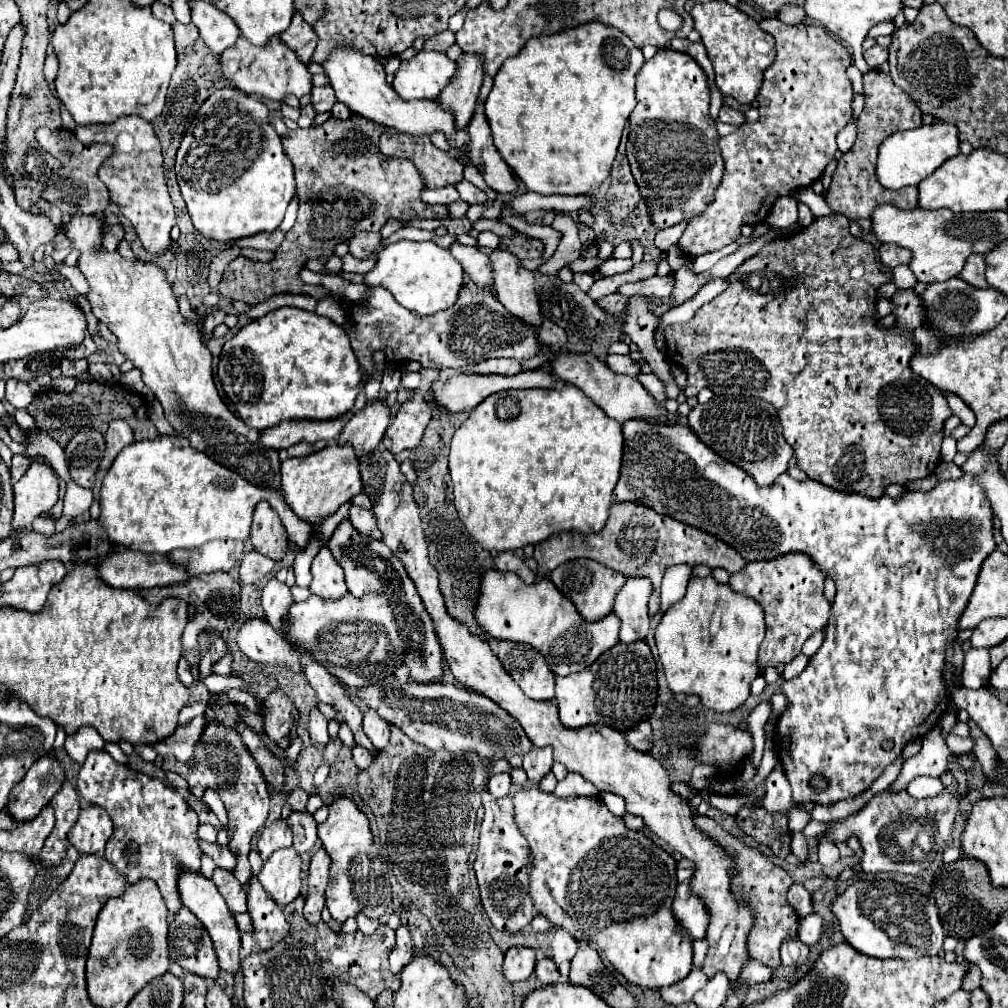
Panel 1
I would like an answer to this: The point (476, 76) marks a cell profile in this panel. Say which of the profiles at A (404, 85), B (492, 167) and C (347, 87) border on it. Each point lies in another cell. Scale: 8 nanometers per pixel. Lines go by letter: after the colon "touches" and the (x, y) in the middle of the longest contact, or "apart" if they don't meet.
A: touches (450, 80)
B: touches (473, 113)
C: touches (453, 113)

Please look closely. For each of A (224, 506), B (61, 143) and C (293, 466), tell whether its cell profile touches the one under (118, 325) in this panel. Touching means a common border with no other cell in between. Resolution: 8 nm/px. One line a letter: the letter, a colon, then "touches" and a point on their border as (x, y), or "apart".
A: touches (225, 465)
B: touches (84, 214)
C: touches (280, 477)

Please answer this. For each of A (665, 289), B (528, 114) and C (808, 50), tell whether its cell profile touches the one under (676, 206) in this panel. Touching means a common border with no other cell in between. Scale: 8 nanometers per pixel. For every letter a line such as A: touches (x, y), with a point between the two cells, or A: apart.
A: apart
B: touches (635, 90)
C: touches (718, 184)

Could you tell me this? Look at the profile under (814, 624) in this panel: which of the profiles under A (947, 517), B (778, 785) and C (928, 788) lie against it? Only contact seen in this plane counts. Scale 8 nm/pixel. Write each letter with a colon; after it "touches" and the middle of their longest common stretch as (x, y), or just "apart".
A: touches (791, 551)
B: apart
C: apart

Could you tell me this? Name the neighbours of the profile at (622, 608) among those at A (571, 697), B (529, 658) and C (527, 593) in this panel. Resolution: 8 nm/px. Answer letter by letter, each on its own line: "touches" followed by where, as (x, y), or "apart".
A: touches (631, 641)
B: apart
C: touches (619, 625)

